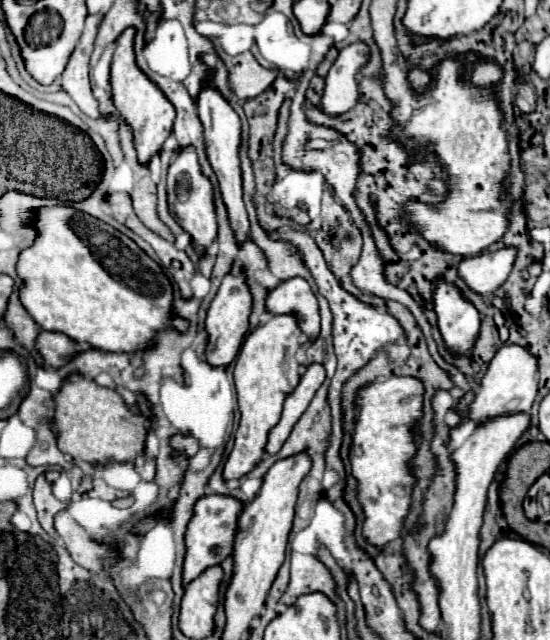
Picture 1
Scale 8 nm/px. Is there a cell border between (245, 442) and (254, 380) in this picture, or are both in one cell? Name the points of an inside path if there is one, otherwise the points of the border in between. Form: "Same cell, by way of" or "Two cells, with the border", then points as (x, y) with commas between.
Same cell, by way of (253, 437), (242, 391)

